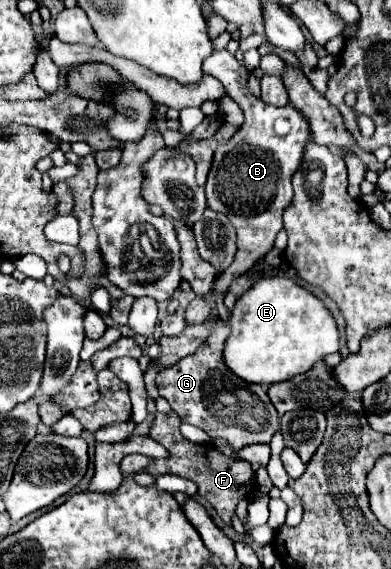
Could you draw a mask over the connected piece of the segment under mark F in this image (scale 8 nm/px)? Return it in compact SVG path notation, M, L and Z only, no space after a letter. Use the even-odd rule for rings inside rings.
M173 410L167 412L167 414L157 414L153 418L149 436L161 443L168 452L173 452L173 454L169 454L167 458L155 458L145 470L149 474L153 474L153 476L173 472L173 474L179 474L183 478L193 480L199 486L199 496L205 498L217 510L217 514L221 516L221 520L227 526L231 526L231 518L233 518L233 514L237 510L239 500L251 498L251 494L255 494L255 470L251 468L249 462L227 458L213 444L193 444L193 442L188 442L181 434L179 426L181 426L181 420Z

